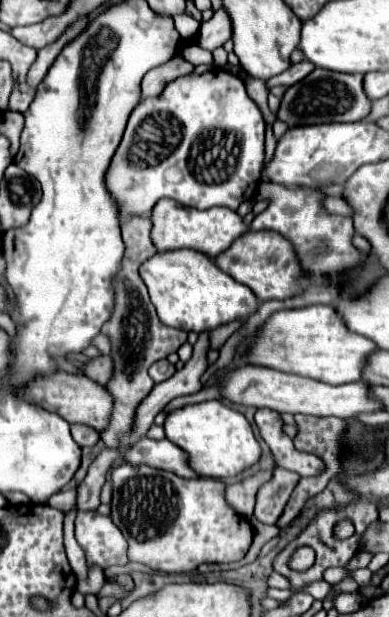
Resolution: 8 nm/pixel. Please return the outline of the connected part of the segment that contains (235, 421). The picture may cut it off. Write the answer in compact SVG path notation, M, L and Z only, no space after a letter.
M207 400L169 412L163 422L163 430L167 440L187 452L187 464L199 476L223 480L253 466L261 456L261 448L247 418L221 400Z

